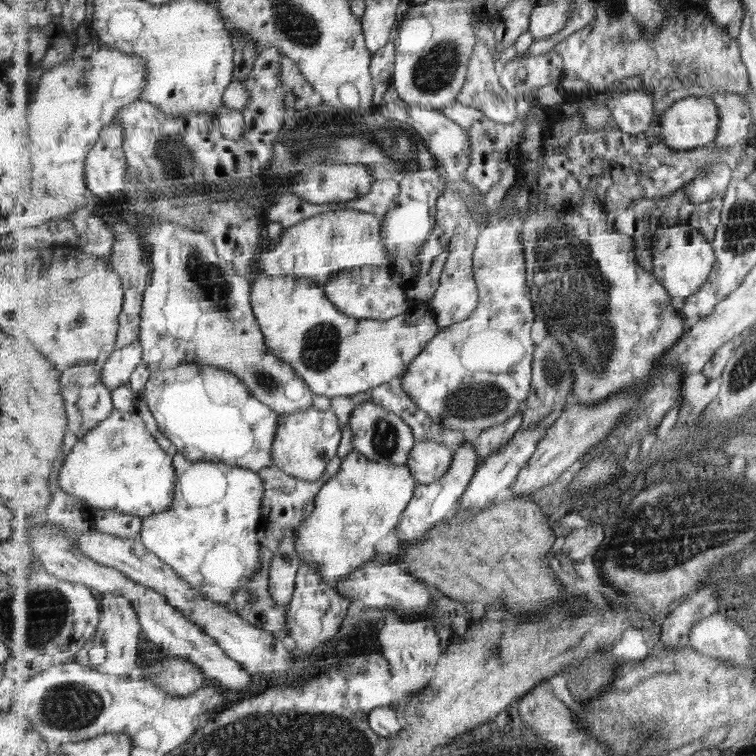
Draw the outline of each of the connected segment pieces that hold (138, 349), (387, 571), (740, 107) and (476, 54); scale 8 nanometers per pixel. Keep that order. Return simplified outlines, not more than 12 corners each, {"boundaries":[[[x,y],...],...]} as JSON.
{"boundaries":[[[139,341],[113,350],[101,380],[111,392],[130,385],[143,362]],[[367,561],[335,587],[385,613],[438,619],[428,586]],[[735,92],[713,98],[721,116],[713,143],[733,148],[749,134],[751,108]],[[477,40],[458,102],[491,120],[518,121],[518,101]]]}

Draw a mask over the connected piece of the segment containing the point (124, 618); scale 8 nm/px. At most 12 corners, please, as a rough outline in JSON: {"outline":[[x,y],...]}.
{"outline":[[99,595],[101,622],[73,658],[128,676],[140,662],[139,613],[129,597]]}

